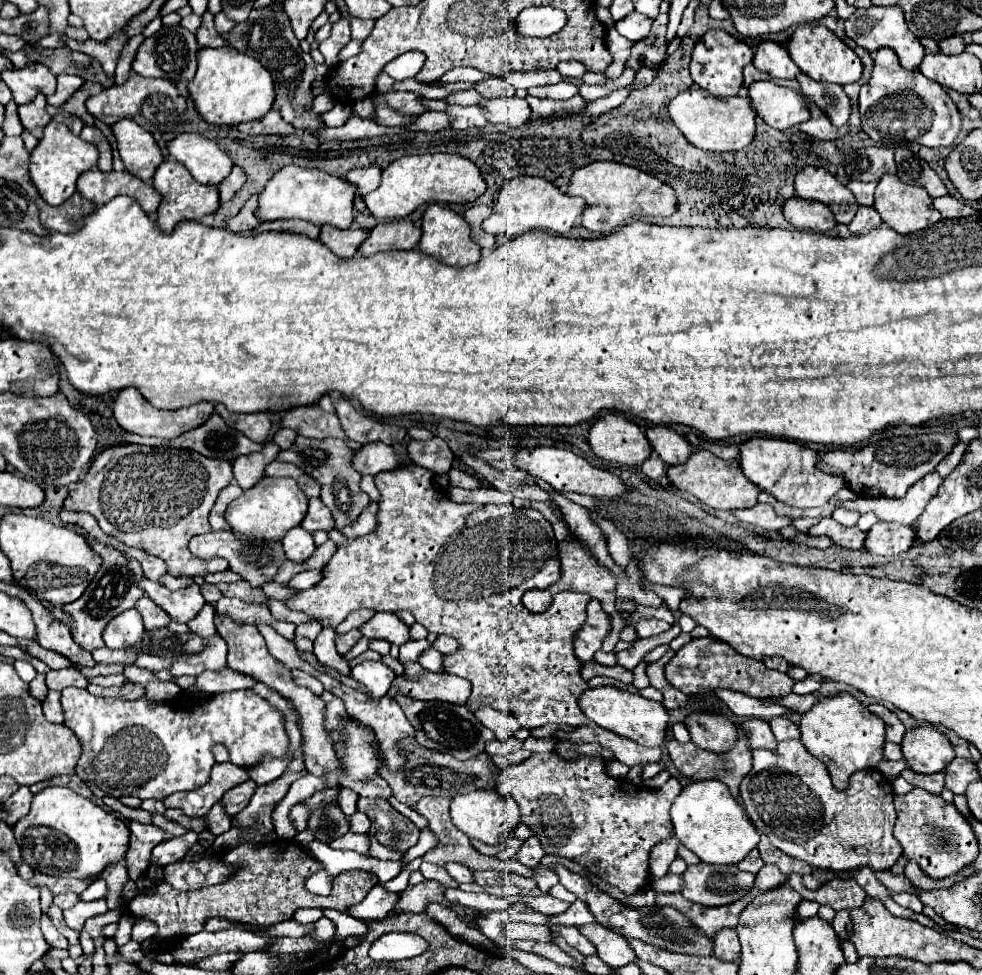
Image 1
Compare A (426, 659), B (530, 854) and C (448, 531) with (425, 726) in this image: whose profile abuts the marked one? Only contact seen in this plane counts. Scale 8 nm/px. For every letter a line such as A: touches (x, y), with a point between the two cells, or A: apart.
A: apart
B: apart
C: touches (468, 709)

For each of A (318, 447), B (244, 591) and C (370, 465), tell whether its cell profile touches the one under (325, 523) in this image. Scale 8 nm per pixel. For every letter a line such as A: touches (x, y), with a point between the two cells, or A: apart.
A: touches (329, 510)
B: apart
C: apart

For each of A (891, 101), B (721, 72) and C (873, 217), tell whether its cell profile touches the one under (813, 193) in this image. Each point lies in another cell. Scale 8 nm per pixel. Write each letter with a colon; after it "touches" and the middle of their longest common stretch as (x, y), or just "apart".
A: apart
B: apart
C: touches (854, 215)

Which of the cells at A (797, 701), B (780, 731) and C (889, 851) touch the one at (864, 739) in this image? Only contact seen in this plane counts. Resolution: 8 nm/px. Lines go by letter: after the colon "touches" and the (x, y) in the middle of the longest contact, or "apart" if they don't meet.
A: touches (809, 708)
B: touches (799, 730)
C: touches (829, 772)

